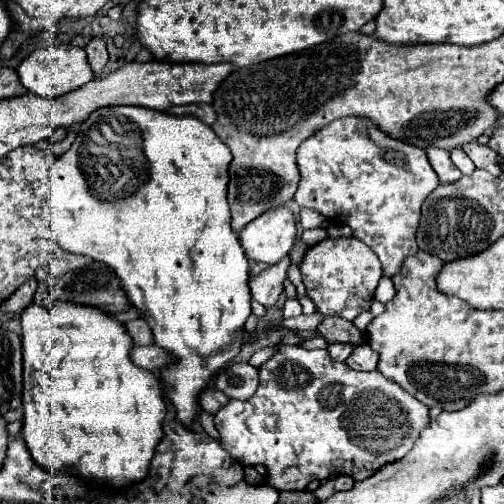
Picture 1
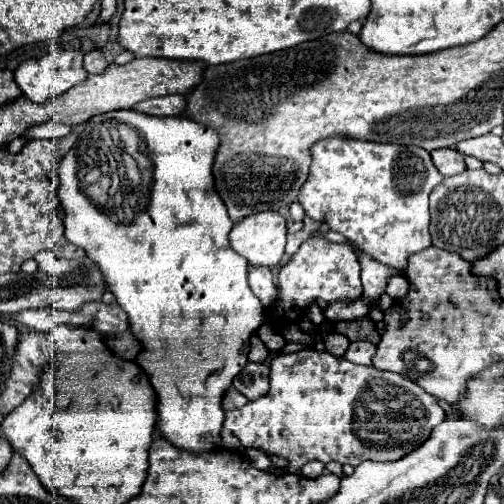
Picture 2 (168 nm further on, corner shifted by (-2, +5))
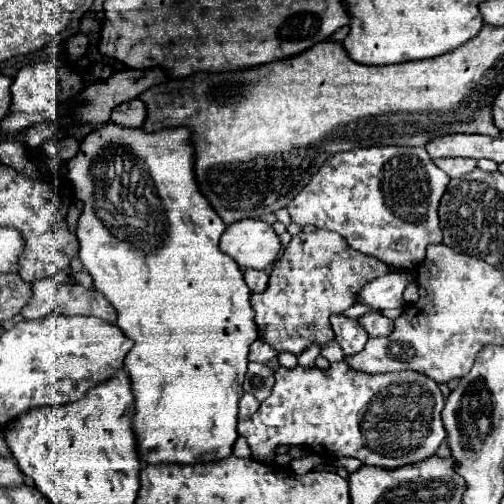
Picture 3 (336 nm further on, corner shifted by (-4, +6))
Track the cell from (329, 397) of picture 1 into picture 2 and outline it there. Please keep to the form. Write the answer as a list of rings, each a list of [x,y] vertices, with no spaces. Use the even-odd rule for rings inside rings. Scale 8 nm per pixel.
[[[302,348],[292,354],[280,352],[270,362],[268,398],[278,404],[272,406],[270,412],[278,412],[282,418],[270,418],[270,440],[266,442],[266,448],[270,448],[270,456],[284,458],[288,462],[286,472],[292,474],[300,474],[302,466],[312,460],[350,466],[358,466],[364,460],[400,460],[418,448],[430,436],[432,428],[446,418],[434,396],[416,394],[416,390],[420,390],[420,386],[400,374],[384,372],[374,366],[358,366],[346,358],[318,352],[314,348]]]

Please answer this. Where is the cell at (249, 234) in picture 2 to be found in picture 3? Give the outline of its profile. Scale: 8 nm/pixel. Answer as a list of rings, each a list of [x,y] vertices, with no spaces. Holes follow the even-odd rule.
[[[246,219],[246,221],[236,221],[226,229],[226,233],[222,233],[220,249],[228,257],[232,257],[240,269],[268,269],[278,259],[280,239],[268,223],[262,223],[258,219]]]

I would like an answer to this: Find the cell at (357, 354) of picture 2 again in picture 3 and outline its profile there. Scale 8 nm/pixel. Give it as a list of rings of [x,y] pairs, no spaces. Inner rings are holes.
[[[332,315],[332,329],[336,333],[336,341],[340,343],[344,355],[360,353],[368,341],[368,333],[362,329],[362,325],[356,319],[348,319],[344,315]]]

